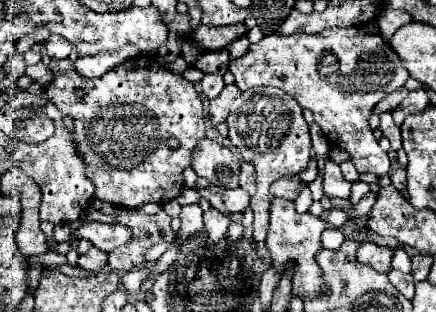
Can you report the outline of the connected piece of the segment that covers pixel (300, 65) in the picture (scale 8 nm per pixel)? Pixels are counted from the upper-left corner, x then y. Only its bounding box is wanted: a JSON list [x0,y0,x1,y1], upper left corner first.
[229,27,409,177]

